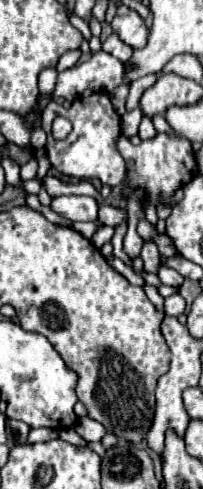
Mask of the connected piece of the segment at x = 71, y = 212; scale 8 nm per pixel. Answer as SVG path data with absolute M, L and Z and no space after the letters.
M84 195L54 197L50 209L68 221L98 221L98 205L94 197Z

